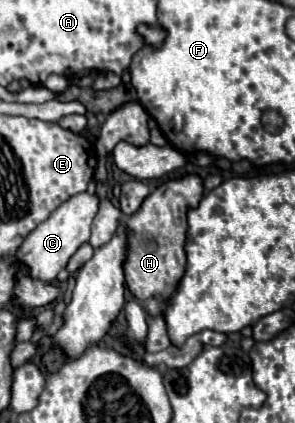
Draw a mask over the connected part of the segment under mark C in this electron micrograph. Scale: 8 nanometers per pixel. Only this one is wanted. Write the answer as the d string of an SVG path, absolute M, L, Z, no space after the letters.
M77 193L71 199L67 199L63 205L59 205L47 221L43 221L33 233L27 235L21 249L17 251L17 259L21 259L29 269L31 275L43 281L55 281L57 273L67 265L71 255L89 241L91 233L91 221L99 211L99 197L95 193Z

